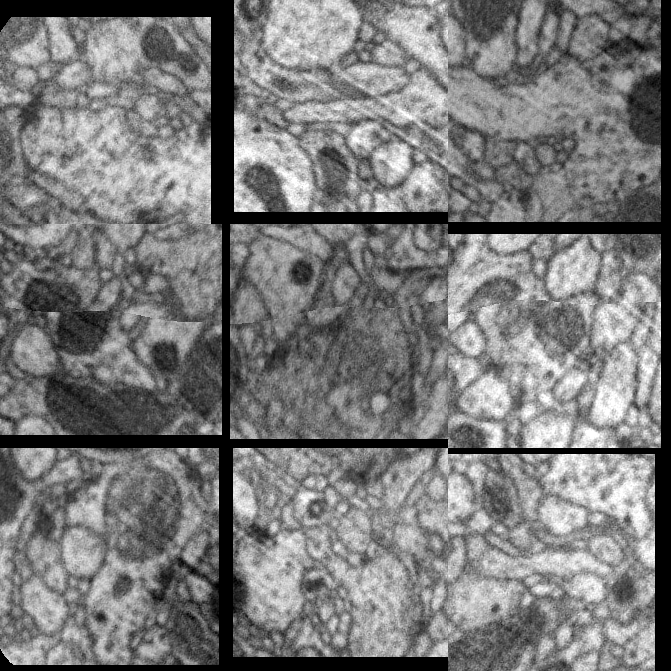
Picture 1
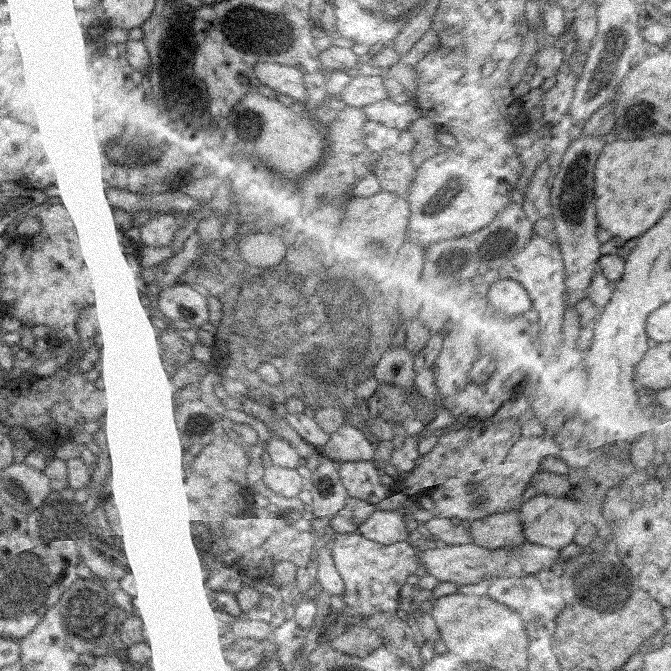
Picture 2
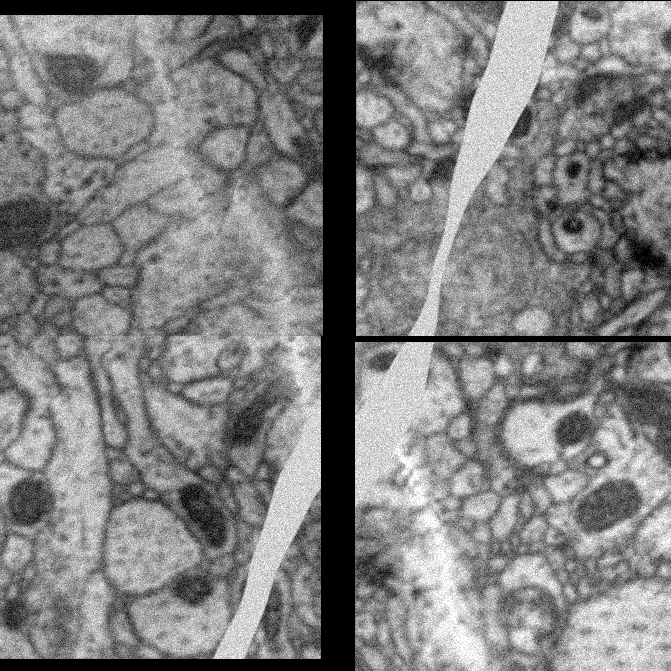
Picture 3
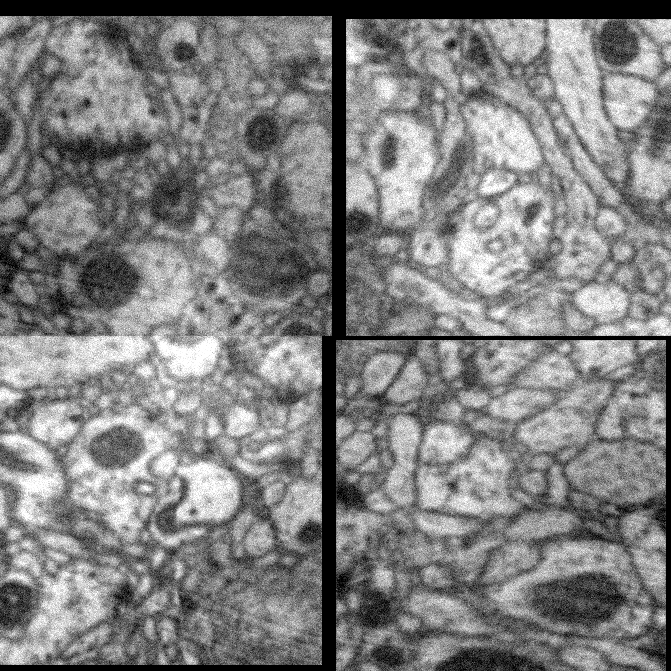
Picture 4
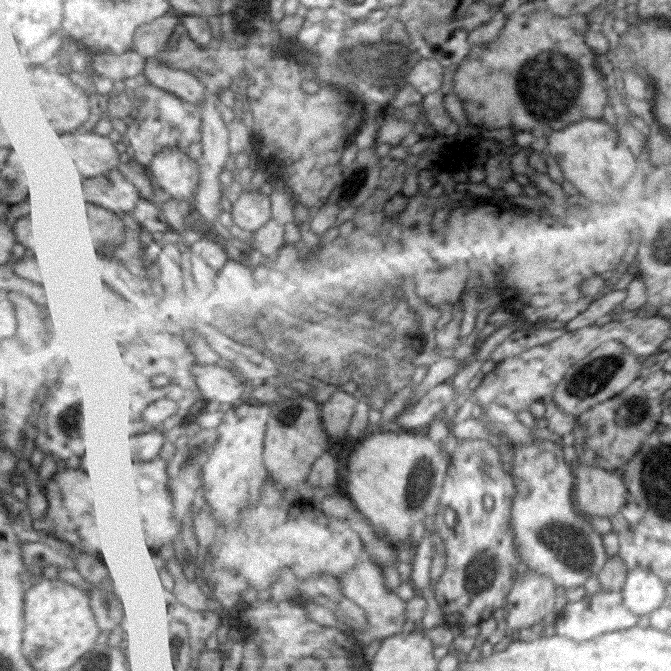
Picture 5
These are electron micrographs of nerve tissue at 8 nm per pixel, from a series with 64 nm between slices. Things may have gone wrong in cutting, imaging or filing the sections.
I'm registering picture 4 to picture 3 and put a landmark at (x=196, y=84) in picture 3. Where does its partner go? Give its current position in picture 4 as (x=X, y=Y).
(x=488, y=498)

